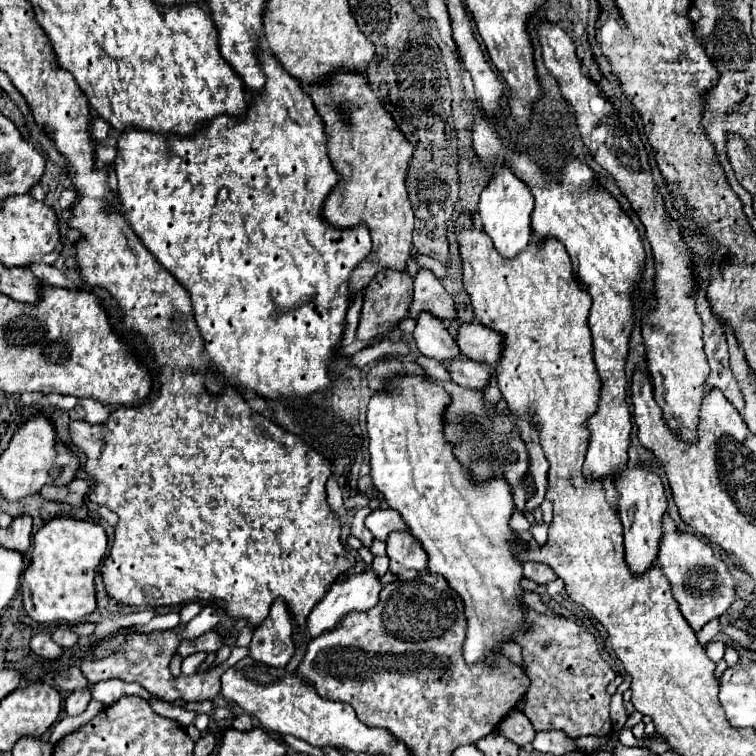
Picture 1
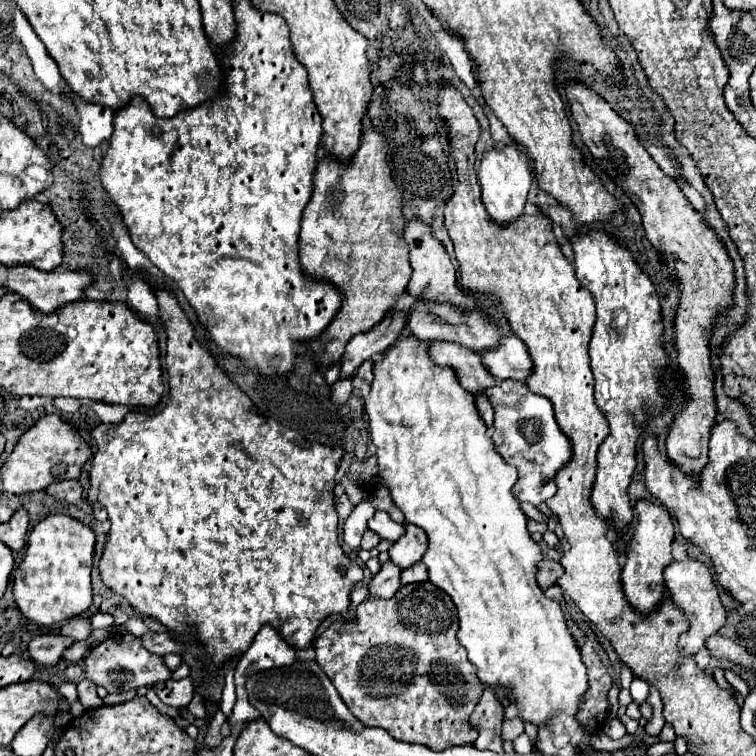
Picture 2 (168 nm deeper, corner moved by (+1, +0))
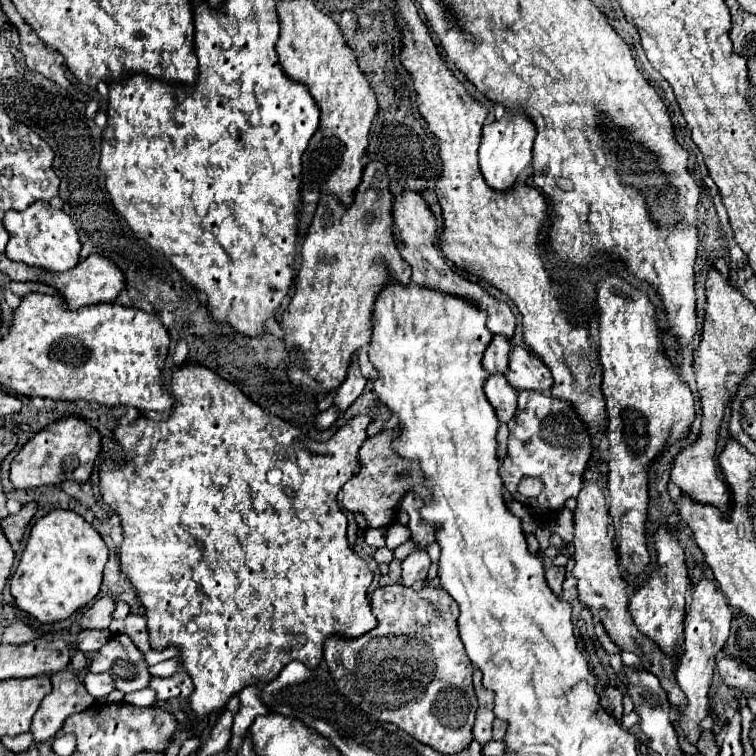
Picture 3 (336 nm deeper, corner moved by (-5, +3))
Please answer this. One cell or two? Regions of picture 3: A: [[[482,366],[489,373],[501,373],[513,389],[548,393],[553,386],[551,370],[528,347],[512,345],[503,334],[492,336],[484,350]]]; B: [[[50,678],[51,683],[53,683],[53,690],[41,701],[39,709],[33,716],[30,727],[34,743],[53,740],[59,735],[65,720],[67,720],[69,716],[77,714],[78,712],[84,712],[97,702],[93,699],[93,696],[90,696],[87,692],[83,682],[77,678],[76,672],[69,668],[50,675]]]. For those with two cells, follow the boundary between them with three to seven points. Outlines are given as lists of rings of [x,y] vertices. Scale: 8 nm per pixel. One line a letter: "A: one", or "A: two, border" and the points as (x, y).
A: two, border (512, 345), (508, 353), (505, 374)
B: one

